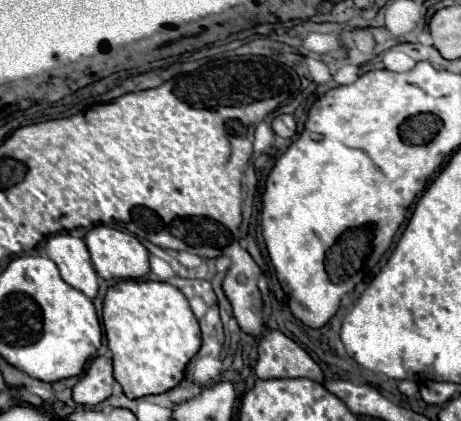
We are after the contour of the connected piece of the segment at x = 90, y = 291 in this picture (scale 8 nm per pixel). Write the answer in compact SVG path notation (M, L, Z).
M70 234L48 236L44 242L44 252L50 260L56 262L66 284L80 290L88 298L98 294L98 276L92 270L88 248L84 246L82 238Z

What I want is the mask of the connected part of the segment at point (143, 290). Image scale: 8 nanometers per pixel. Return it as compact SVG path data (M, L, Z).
M120 280L104 296L102 322L112 352L114 378L128 398L164 394L180 384L184 368L200 350L198 320L186 296L168 282Z

